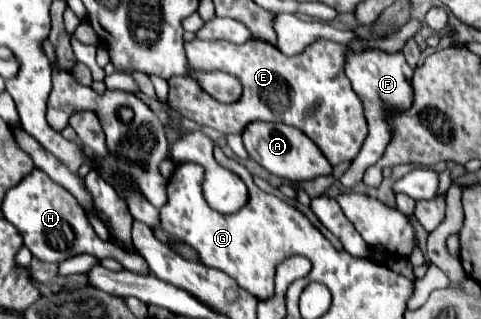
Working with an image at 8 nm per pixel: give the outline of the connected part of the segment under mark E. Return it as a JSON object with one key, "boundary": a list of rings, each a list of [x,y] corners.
{"boundary":[[[194,39],[184,45],[192,71],[226,71],[242,83],[242,97],[236,103],[218,103],[190,75],[170,77],[168,105],[182,117],[208,125],[224,135],[240,133],[250,121],[274,121],[302,129],[326,155],[332,165],[352,161],[368,133],[364,105],[344,75],[346,49],[334,41],[316,41],[298,55],[284,55],[274,45],[248,39],[242,45],[232,41]]]}

